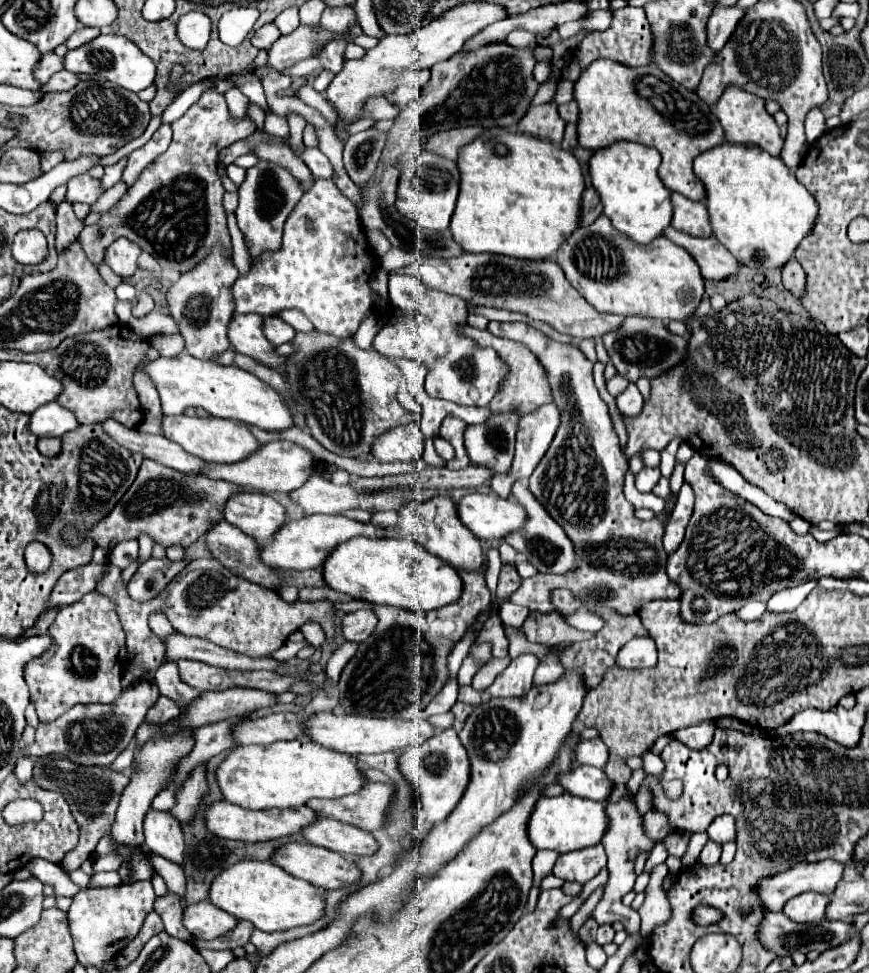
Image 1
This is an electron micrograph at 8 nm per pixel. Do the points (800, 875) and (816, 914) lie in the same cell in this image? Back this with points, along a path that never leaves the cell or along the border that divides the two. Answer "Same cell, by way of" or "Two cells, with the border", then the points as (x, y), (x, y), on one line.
Two cells, with the border (783, 909), (783, 906), (786, 906), (786, 903), (790, 901), (790, 899), (797, 897), (798, 895), (800, 895), (800, 893), (816, 892), (830, 896)

